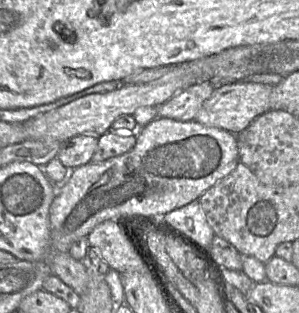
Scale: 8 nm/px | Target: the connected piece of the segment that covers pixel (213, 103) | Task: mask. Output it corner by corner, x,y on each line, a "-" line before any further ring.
226,82
216,86
211,96
204,101
195,120
209,127
226,130
235,135
247,128
251,122
270,109
273,86
257,82

